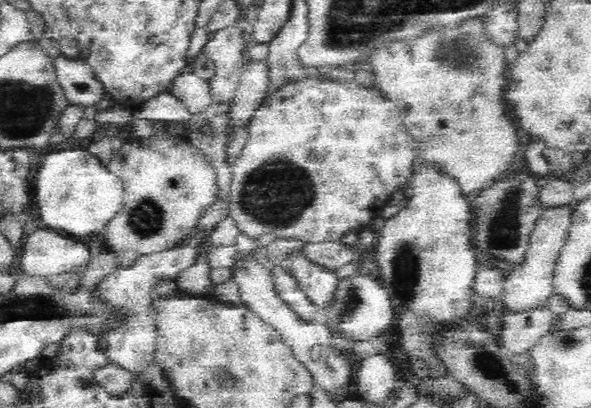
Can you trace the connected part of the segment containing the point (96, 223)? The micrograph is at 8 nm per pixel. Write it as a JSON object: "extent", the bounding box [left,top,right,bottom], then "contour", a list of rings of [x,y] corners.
{"extent":[32,147,124,237],"contour":[[[72,147],[40,155],[40,165],[32,183],[32,197],[40,221],[49,229],[60,229],[60,233],[76,237],[101,234],[122,207],[124,196],[122,180],[88,149]]]}

